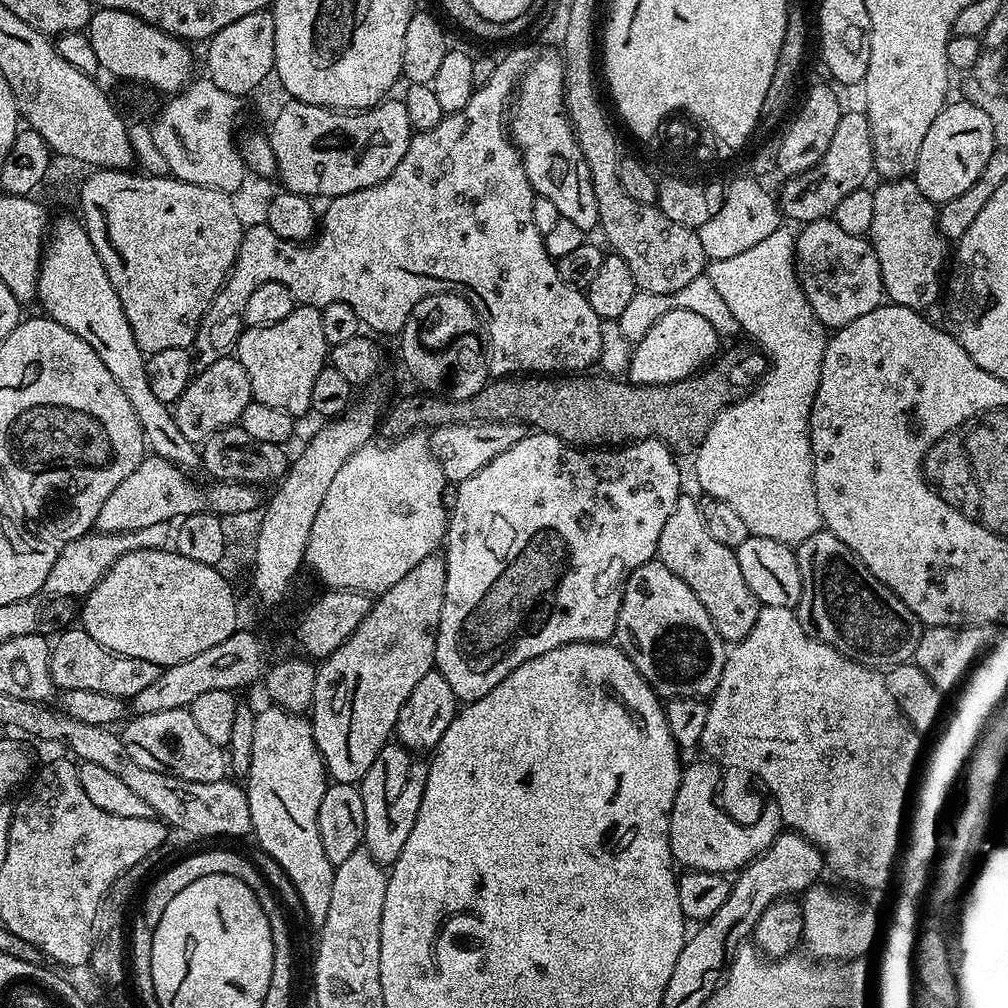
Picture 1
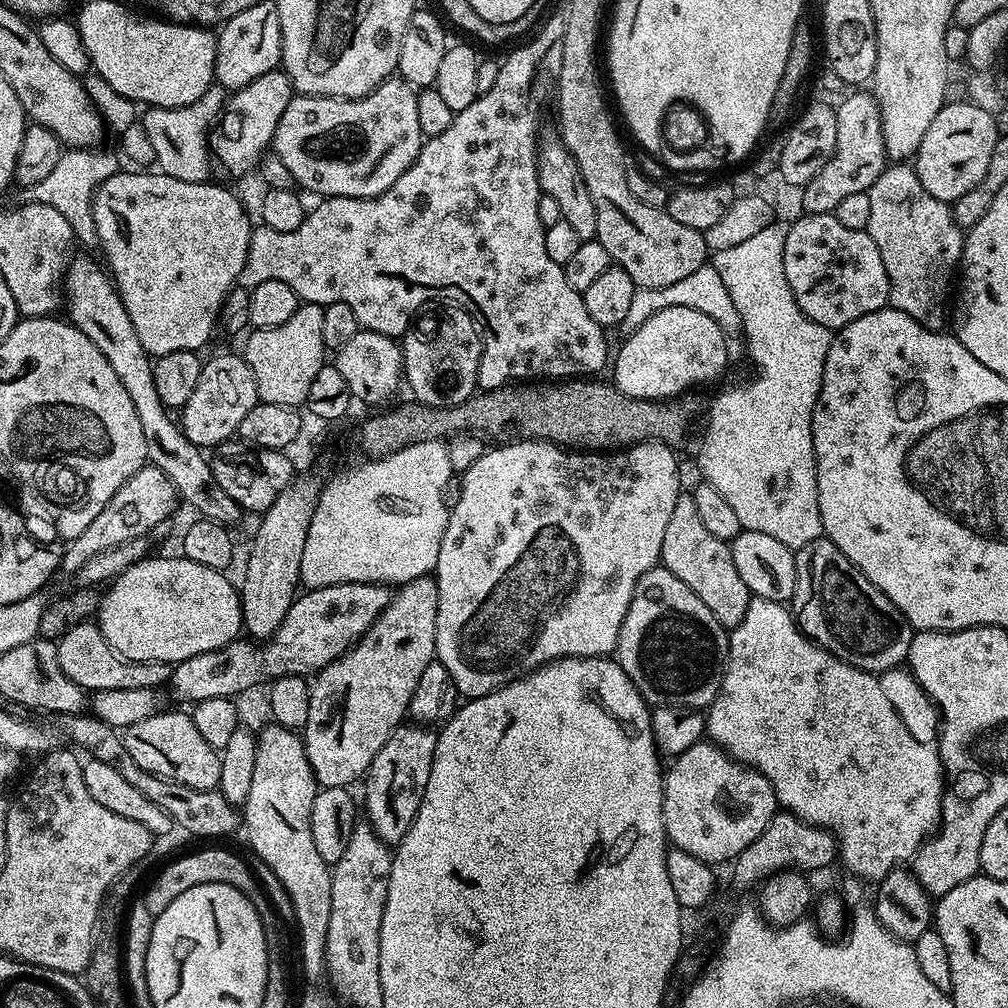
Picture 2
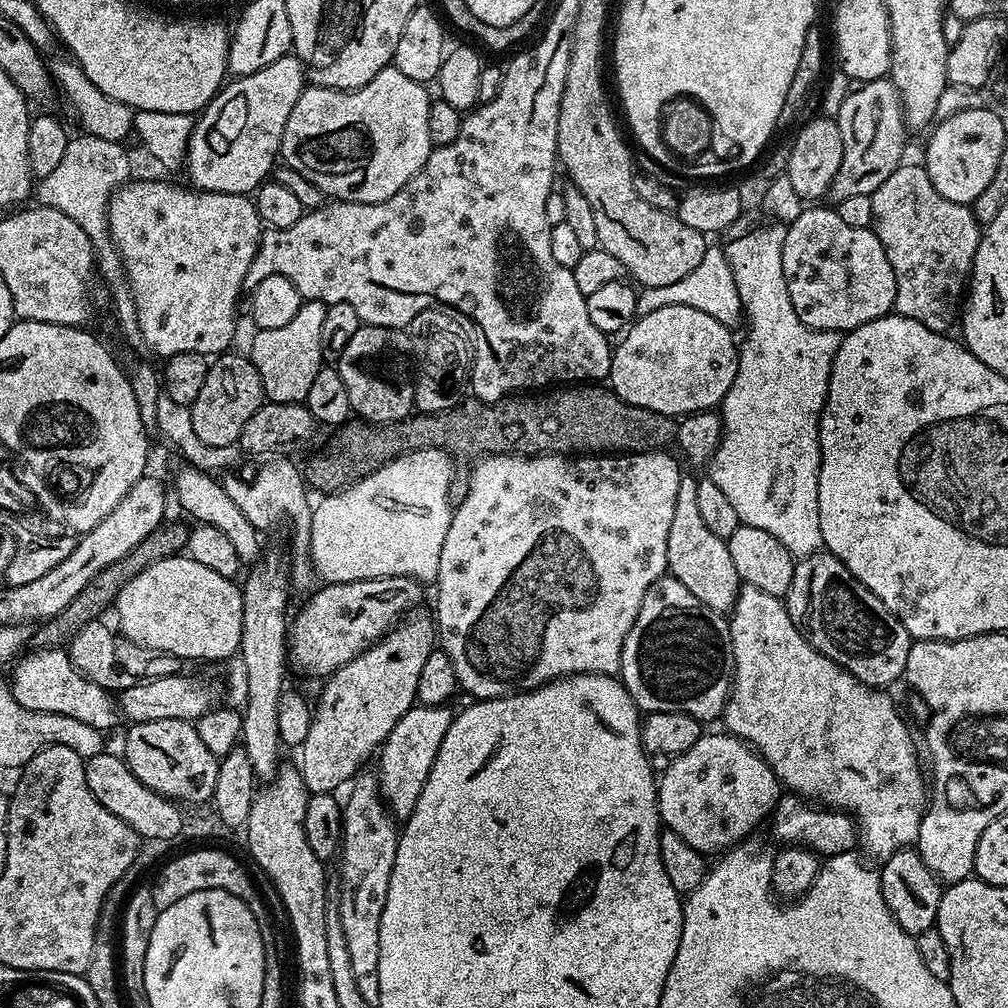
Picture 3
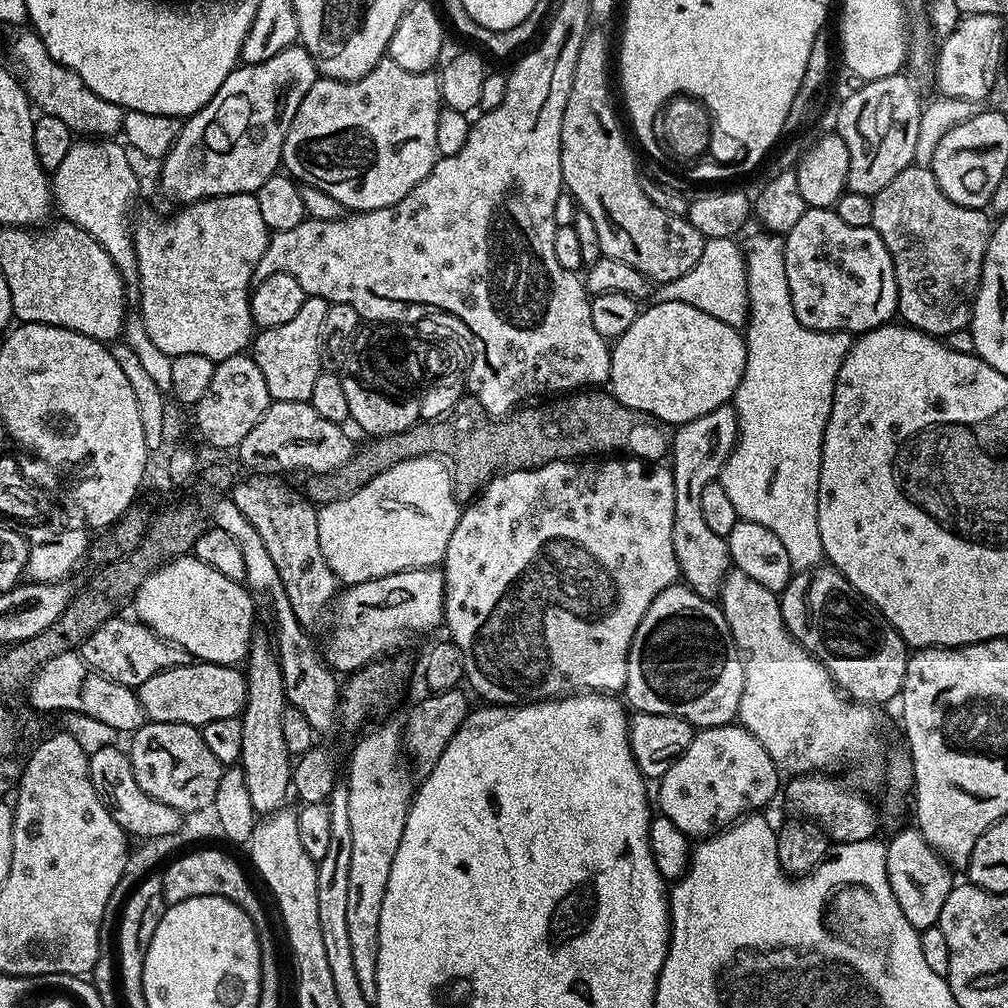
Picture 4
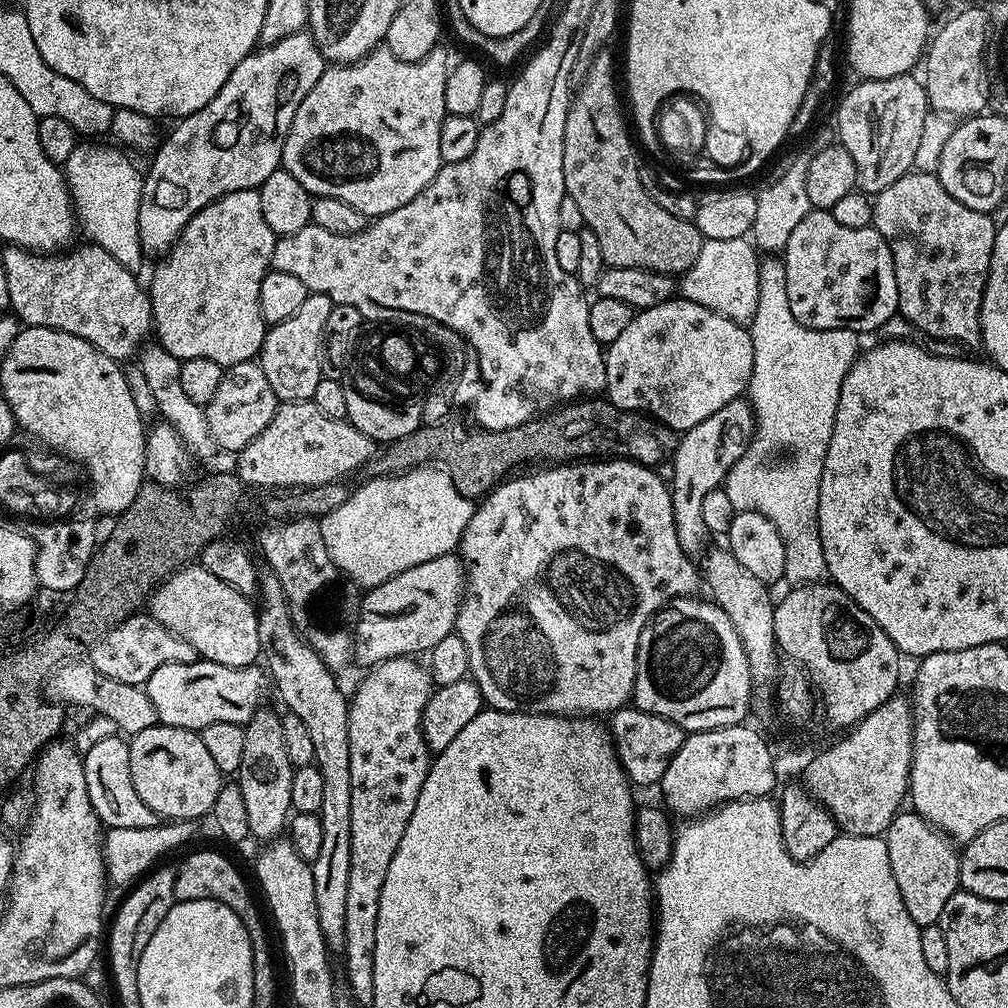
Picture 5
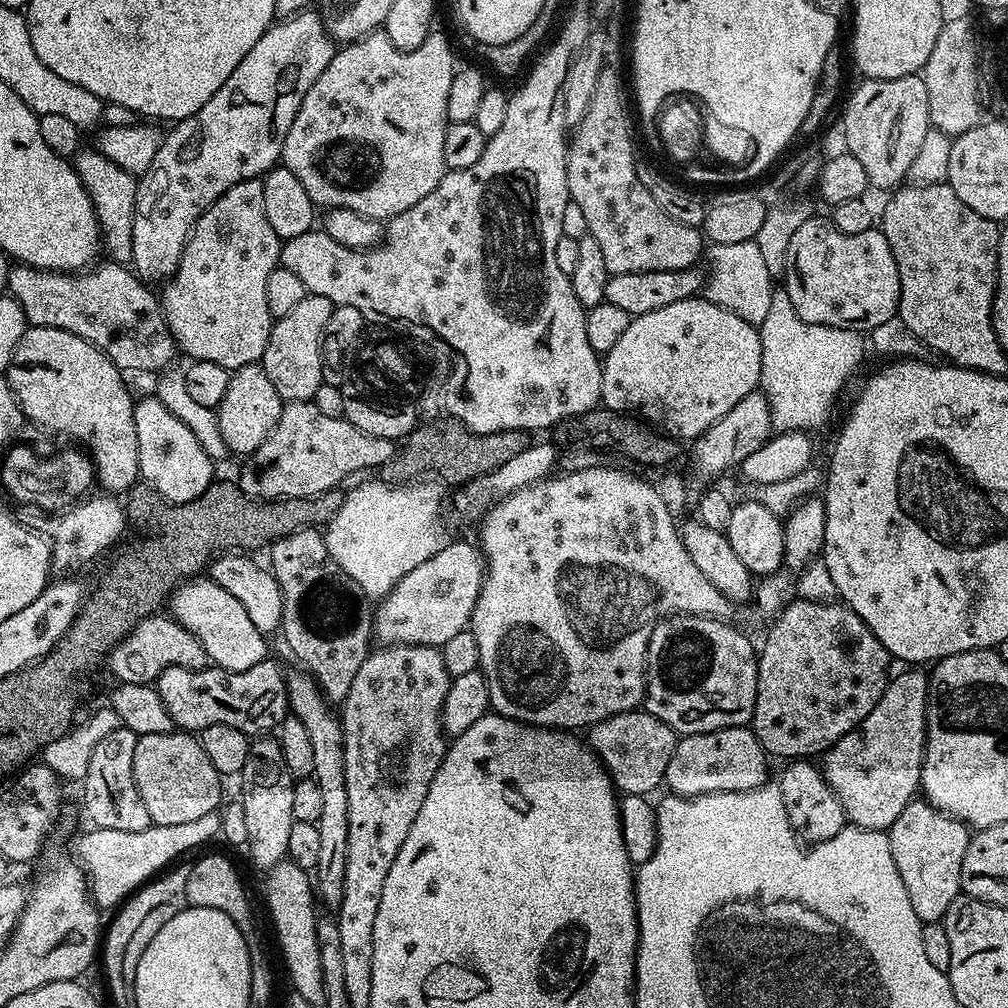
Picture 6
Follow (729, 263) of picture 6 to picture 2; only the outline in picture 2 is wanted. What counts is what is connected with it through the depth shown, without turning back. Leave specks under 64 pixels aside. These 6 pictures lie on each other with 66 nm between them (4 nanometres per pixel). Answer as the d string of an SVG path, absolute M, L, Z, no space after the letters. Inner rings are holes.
M710 264L699 267L687 278L682 278L673 286L662 288L639 288L636 290L633 301L630 302L629 312L621 324L621 331L629 334L642 326L648 318L654 314L670 308L670 306L687 306L694 310L699 310L702 314L709 315L717 322L720 329L727 336L734 336L741 331L741 316L738 314L737 307L734 306L733 299L730 298L729 291L726 290L725 283L719 277L718 272Z

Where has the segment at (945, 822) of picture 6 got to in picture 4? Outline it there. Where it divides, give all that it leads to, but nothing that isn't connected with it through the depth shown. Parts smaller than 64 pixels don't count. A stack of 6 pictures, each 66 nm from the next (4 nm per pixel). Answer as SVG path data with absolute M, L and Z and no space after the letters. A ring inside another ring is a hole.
M909 826L900 832L892 841L887 841L884 849L886 854L886 878L890 878L890 890L894 890L894 898L898 898L906 922L918 930L937 927L940 923L942 906L946 906L949 894L947 887L936 889L932 879L936 871L942 868L942 861L924 841L924 836L915 827Z

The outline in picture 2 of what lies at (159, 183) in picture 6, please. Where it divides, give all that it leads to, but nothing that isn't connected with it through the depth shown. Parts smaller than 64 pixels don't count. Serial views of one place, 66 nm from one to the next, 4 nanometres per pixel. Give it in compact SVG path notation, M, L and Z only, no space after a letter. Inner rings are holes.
M277 70L270 74L262 74L262 78L254 78L250 86L235 89L227 97L220 113L208 137L208 146L211 151L211 159L221 164L232 176L240 176L243 172L248 172L259 165L263 156L272 148L272 139L278 130L278 118L282 118L282 110L294 95L294 89L290 78L283 70ZM236 108L241 108L248 115L248 121L236 120L232 128L228 123L232 120Z

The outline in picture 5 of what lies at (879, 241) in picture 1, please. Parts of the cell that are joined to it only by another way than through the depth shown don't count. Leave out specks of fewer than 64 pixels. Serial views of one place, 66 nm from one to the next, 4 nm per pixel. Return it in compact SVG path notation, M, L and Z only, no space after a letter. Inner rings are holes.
M907 172L872 200L872 227L882 234L894 258L899 315L936 340L981 343L980 307L988 281L997 221L987 212L962 206L942 186L936 172Z

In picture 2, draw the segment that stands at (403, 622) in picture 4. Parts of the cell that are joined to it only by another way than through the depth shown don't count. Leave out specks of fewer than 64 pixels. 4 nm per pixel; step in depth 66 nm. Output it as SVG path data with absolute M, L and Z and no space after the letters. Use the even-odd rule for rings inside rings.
M362 582L335 584L301 591L296 601L290 606L290 610L286 610L286 618L273 636L269 636L259 646L251 639L237 638L218 650L206 650L206 654L194 654L194 658L186 658L173 667L172 676L166 685L167 691L172 691L172 696L176 700L195 702L223 696L236 698L239 697L239 692L248 692L259 684L267 685L278 676L311 677L322 671L330 662L337 660L352 645L357 644L366 634L366 630L370 630L370 626L382 614L382 610L386 610L393 595L393 589L389 585L363 584Z

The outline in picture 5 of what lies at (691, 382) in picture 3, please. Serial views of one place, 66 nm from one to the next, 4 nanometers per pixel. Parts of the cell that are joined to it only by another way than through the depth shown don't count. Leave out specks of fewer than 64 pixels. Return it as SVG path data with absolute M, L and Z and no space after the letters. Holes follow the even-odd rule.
M673 298L656 307L639 311L622 335L607 347L605 353L605 395L624 411L651 414L673 432L683 434L690 426L698 426L702 418L710 418L714 410L722 410L726 402L741 399L747 393L754 370L754 342L747 327L735 324L706 306L683 298Z

